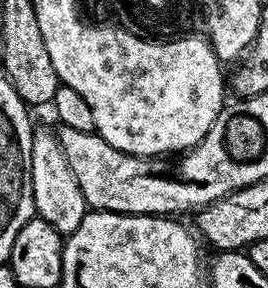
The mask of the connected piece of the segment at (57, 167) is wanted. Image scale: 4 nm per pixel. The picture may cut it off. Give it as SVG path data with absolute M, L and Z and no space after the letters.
M41 127L35 128L32 139L32 159L30 160L30 178L32 179L32 195L34 211L44 219L44 223L52 223L56 232L69 235L80 227L84 215L88 211L84 191L80 191L80 183L68 167L68 159L64 159L62 143L53 132L49 133Z

